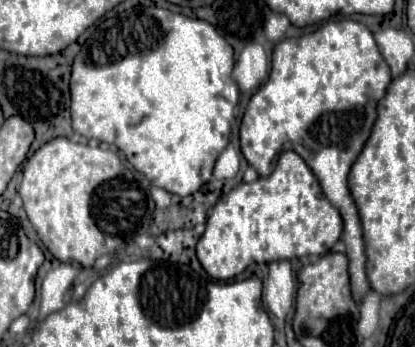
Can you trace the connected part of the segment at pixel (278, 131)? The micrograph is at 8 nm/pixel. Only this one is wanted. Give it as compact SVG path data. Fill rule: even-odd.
M347 18L331 20L319 26L317 30L303 34L299 38L285 38L273 48L269 80L251 96L245 108L243 120L241 120L241 128L239 128L241 152L247 158L247 162L257 170L259 176L271 174L281 152L295 150L307 162L313 174L319 178L319 184L325 196L331 200L331 204L339 208L343 216L343 224L345 224L343 242L347 246L351 290L353 290L355 300L359 300L369 290L369 282L365 274L363 230L361 230L357 206L353 204L353 198L347 186L347 174L371 134L371 126L377 118L377 102L385 96L389 82L391 82L389 66L383 62L383 56L375 44L375 38L367 30L367 26L355 20L347 20Z

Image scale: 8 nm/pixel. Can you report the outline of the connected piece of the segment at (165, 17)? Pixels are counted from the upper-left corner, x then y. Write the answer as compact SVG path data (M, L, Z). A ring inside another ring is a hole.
M131 8L125 10L121 14L117 14L115 18L107 18L103 22L99 22L97 30L87 38L87 42L83 44L81 52L75 56L73 62L73 72L71 72L71 120L73 120L73 130L79 132L85 138L97 138L99 142L107 142L107 144L115 144L119 150L123 150L123 154L127 156L127 160L133 164L133 168L141 174L147 176L147 180L171 194L179 194L179 196L189 196L195 194L209 178L213 172L213 164L217 160L217 156L225 150L225 146L229 144L229 134L231 134L231 120L233 120L233 108L237 106L237 98L239 98L239 90L235 80L231 78L231 70L233 70L233 48L227 44L227 40L223 36L217 34L217 30L205 22L205 20L197 20L197 18L187 18L183 14L173 14L165 8Z

